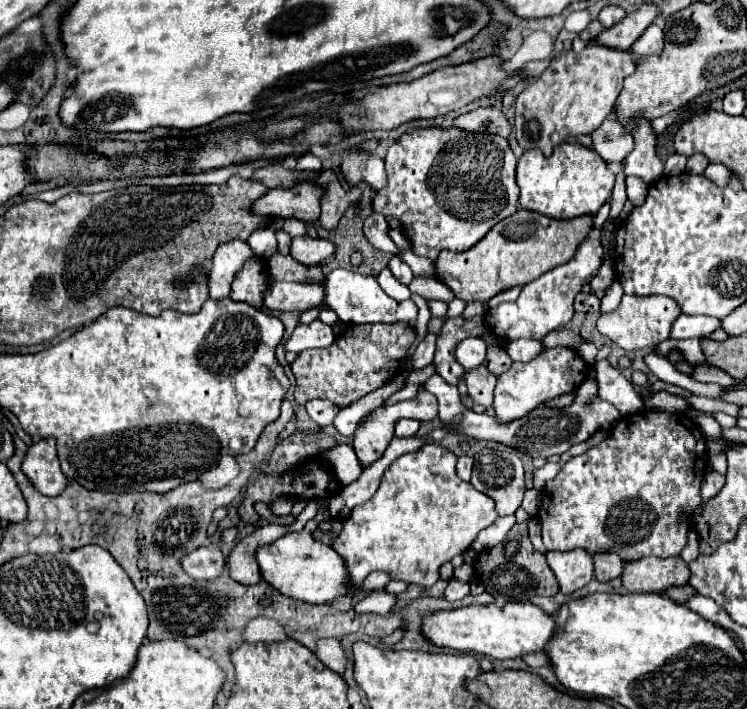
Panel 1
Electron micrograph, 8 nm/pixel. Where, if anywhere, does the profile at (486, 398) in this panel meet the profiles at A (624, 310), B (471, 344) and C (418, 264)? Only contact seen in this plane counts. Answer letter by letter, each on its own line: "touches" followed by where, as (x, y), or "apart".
A: apart
B: touches (474, 368)
C: apart

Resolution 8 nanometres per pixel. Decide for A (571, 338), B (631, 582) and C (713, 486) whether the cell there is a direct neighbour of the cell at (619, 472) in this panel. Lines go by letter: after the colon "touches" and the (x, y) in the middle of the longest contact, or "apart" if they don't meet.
A: apart
B: touches (652, 555)
C: touches (700, 487)

